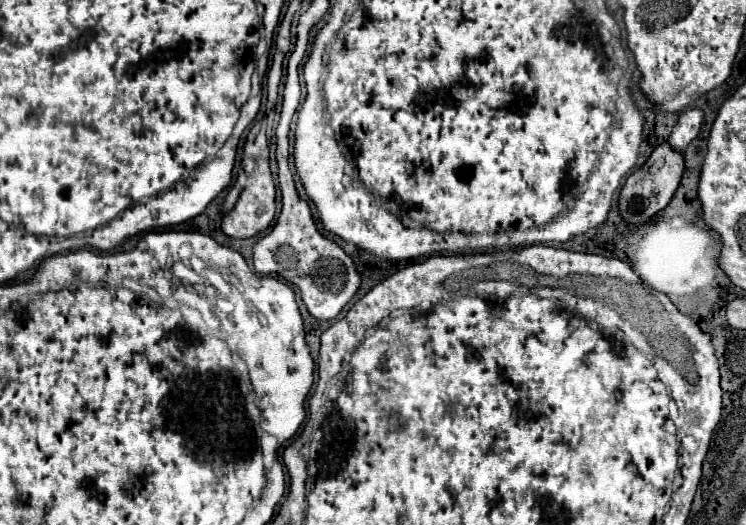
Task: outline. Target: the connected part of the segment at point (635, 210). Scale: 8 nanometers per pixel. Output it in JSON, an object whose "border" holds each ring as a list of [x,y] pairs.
{"border":[[[662,142],[654,148],[652,156],[646,160],[642,168],[638,168],[634,174],[628,176],[622,192],[620,192],[620,214],[630,224],[642,224],[648,222],[658,210],[666,208],[670,198],[674,196],[680,178],[684,172],[684,156],[680,152],[674,152],[670,142]]]}

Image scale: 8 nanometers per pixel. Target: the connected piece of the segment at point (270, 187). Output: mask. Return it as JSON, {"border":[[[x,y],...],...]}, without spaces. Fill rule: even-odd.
{"border":[[[256,164],[256,174],[246,190],[240,194],[232,212],[222,218],[222,232],[232,238],[252,238],[266,230],[276,214],[276,190],[270,176],[270,168]]]}

